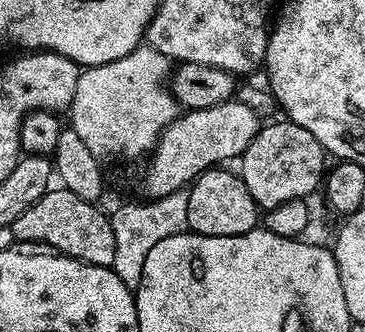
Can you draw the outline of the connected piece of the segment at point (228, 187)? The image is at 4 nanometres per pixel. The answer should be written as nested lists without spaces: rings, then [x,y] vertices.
[[[218,166],[205,171],[188,187],[188,229],[205,237],[233,237],[258,227],[261,212],[242,177]]]

